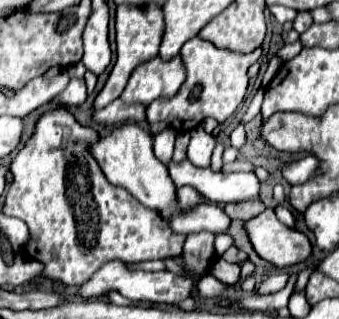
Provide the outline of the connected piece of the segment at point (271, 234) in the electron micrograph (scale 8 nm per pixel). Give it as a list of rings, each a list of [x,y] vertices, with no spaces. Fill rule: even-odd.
[[[265,209],[261,215],[249,219],[245,223],[249,239],[265,261],[277,267],[291,267],[307,261],[313,253],[311,241],[305,233],[285,227],[273,213],[273,209]]]

